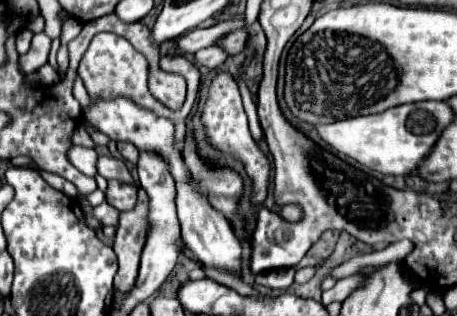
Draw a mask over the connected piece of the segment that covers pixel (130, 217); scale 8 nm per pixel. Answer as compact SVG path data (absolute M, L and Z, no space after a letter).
M139 189L139 201L133 211L121 213L117 235L115 235L115 253L119 259L119 271L115 275L115 297L121 299L127 289L133 287L135 275L139 269L141 251L147 241L147 225L149 225L149 197L143 189Z

